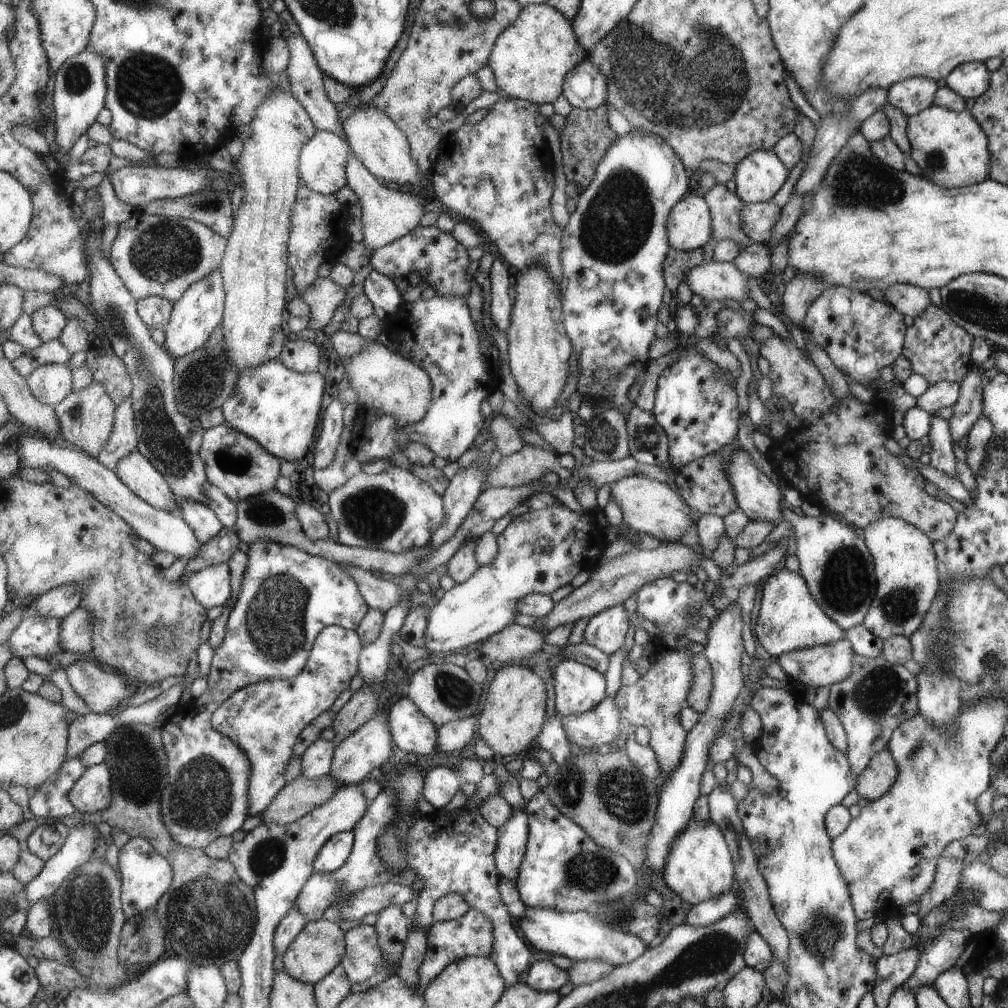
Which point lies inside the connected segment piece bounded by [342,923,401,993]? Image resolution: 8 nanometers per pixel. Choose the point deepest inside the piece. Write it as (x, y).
(364, 960)

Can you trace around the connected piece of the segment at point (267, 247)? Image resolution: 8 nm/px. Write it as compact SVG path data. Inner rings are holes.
M276 84L270 95L258 107L258 114L252 120L251 135L243 140L243 152L238 160L233 161L242 174L245 190L241 205L236 211L235 228L228 238L226 254L221 270L226 286L226 307L222 325L226 336L226 353L234 365L234 371L240 376L263 363L279 360L286 347L287 334L283 328L287 302L287 278L289 278L288 258L289 240L293 226L292 216L298 198L298 190L303 185L299 178L299 161L303 147L317 134L316 124L310 112L291 94L289 88L277 90Z

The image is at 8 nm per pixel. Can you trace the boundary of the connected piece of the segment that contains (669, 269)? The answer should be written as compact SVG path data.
M701 247L690 251L669 248L662 262L662 277L666 280L667 289L674 292L688 270L704 262Z

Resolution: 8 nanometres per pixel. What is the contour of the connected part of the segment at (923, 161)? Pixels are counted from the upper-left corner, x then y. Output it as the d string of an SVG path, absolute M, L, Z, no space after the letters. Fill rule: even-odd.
M935 104L906 118L906 135L910 144L909 156L919 168L919 176L946 189L969 187L982 183L990 176L991 152L988 138L969 111L950 111Z

